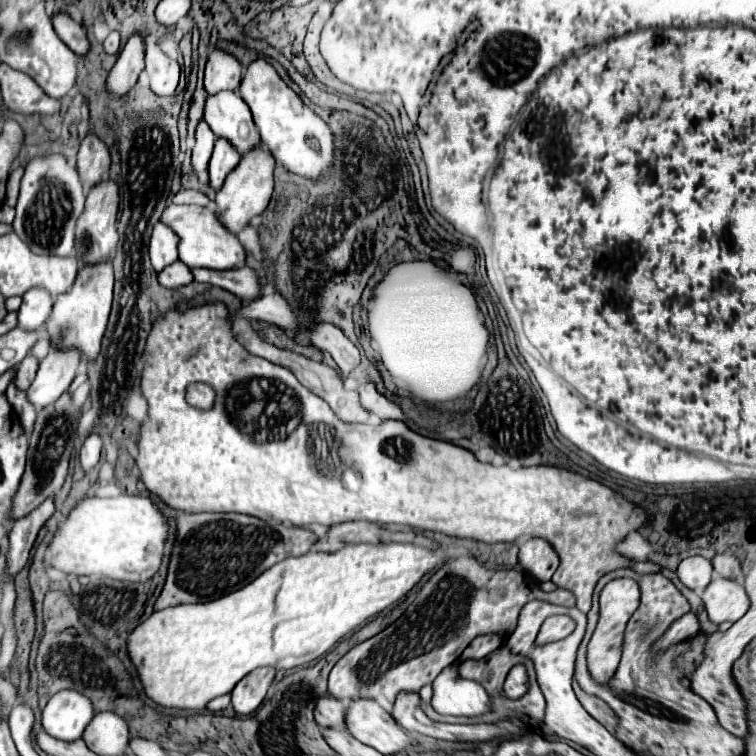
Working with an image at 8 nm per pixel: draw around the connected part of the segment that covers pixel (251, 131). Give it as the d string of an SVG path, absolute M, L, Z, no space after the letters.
M218 92L206 98L204 120L216 136L222 136L244 154L260 142L250 108L236 92Z

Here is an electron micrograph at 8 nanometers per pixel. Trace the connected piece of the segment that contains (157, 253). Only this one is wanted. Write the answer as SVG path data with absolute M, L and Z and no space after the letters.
M158 222L152 232L150 260L156 272L162 272L162 268L178 260L178 236L162 222Z

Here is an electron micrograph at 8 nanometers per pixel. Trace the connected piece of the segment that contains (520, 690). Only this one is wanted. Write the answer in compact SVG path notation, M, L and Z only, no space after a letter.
M523 664L514 666L507 675L504 683L504 694L512 700L520 698L526 692L528 686L528 675Z

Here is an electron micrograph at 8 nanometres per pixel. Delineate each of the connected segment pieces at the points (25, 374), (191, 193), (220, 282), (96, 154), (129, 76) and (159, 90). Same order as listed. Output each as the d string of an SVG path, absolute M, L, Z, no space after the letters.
M28 354L20 366L18 366L18 372L16 372L16 386L22 388L22 390L28 390L34 376L36 376L36 370L38 370L38 358Z
M180 190L174 200L174 204L198 204L198 206L208 206L208 196L200 190Z
M242 266L236 270L208 270L208 268L194 268L192 270L196 282L206 282L218 288L224 288L236 294L242 300L254 300L260 296L260 278L256 270L250 266Z
M88 132L78 150L78 172L86 188L108 178L108 170L110 170L108 146L94 132Z
M132 34L124 50L120 52L116 66L108 76L108 90L114 96L128 92L136 84L142 70L144 70L144 38L142 34Z
M148 42L146 48L146 72L150 78L150 88L158 96L170 96L174 94L178 86L180 76L180 64L176 60L170 60L156 42Z

